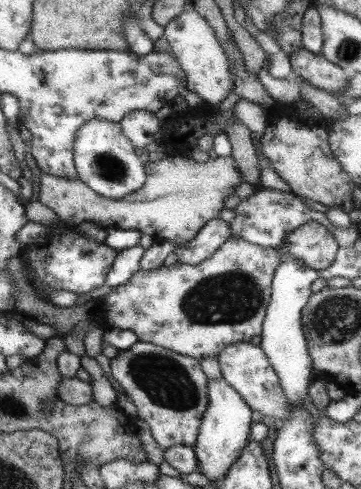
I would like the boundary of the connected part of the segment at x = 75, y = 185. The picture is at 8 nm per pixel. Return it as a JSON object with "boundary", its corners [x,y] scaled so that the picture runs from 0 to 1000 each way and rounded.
{"boundary":[[[460,319],[435,331],[407,331],[399,348],[396,382],[341,407],[283,405],[213,366],[155,364],[114,352],[97,401],[188,464],[274,454],[288,468],[316,464],[413,479],[429,499],[463,493],[507,503],[579,450],[607,444],[620,429],[618,411],[648,397],[651,382],[670,372],[640,319],[601,319],[557,335],[507,319]]]}

